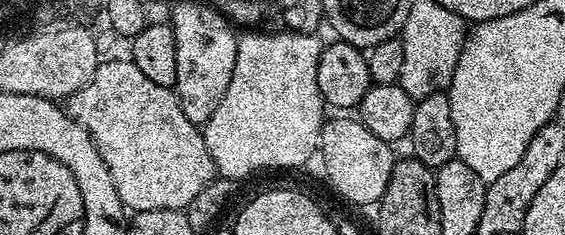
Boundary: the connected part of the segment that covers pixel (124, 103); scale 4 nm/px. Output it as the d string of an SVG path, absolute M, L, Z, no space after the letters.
M131 60L101 61L91 82L72 95L70 113L94 140L129 211L184 210L217 177L201 127L186 120L175 89L154 84Z

